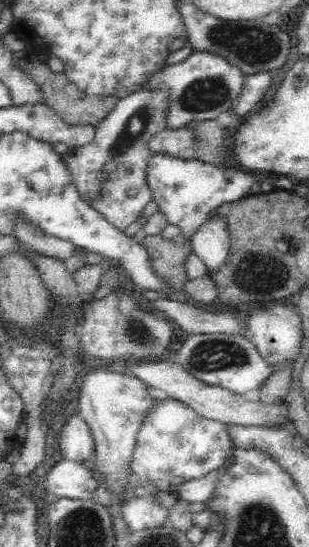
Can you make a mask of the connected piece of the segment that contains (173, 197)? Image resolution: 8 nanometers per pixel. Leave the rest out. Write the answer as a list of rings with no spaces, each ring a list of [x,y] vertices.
[[[163,152],[153,154],[147,168],[147,184],[153,192],[153,200],[159,204],[159,212],[167,216],[169,224],[179,226],[181,236],[187,240],[193,240],[195,232],[213,214],[213,210],[223,204],[243,200],[255,182],[263,180],[259,180],[255,174],[219,168],[199,160],[177,160]]]

